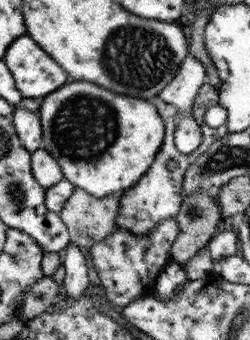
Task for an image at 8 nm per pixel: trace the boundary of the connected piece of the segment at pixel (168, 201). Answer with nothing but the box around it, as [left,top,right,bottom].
[116,82,229,234]

